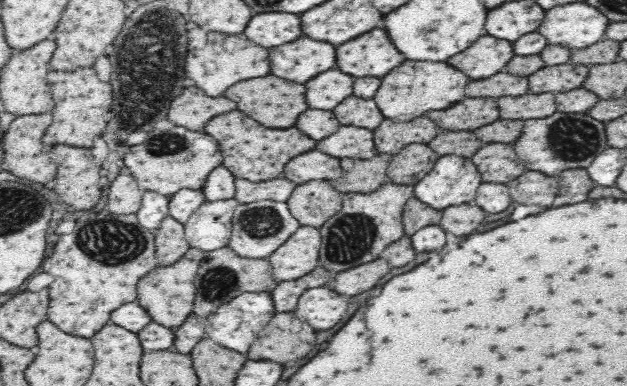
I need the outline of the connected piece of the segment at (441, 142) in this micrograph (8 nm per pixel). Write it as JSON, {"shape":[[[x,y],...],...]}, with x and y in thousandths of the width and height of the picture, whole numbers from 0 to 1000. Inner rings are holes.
{"shape":[[[707,337],[697,347],[694,363],[684,368],[684,378],[702,404],[710,399],[735,399],[735,404],[754,404],[770,368],[761,363],[754,342],[716,342]]]}

